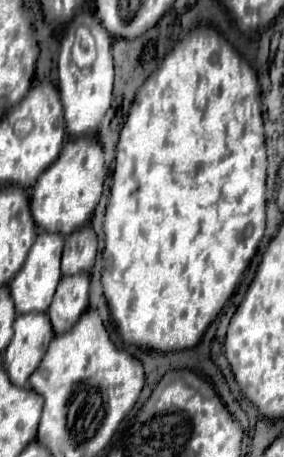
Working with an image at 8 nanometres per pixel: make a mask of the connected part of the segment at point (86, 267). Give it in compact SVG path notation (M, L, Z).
M85 226L65 240L61 274L63 276L89 274L95 264L95 256L97 256L97 236L91 226Z

